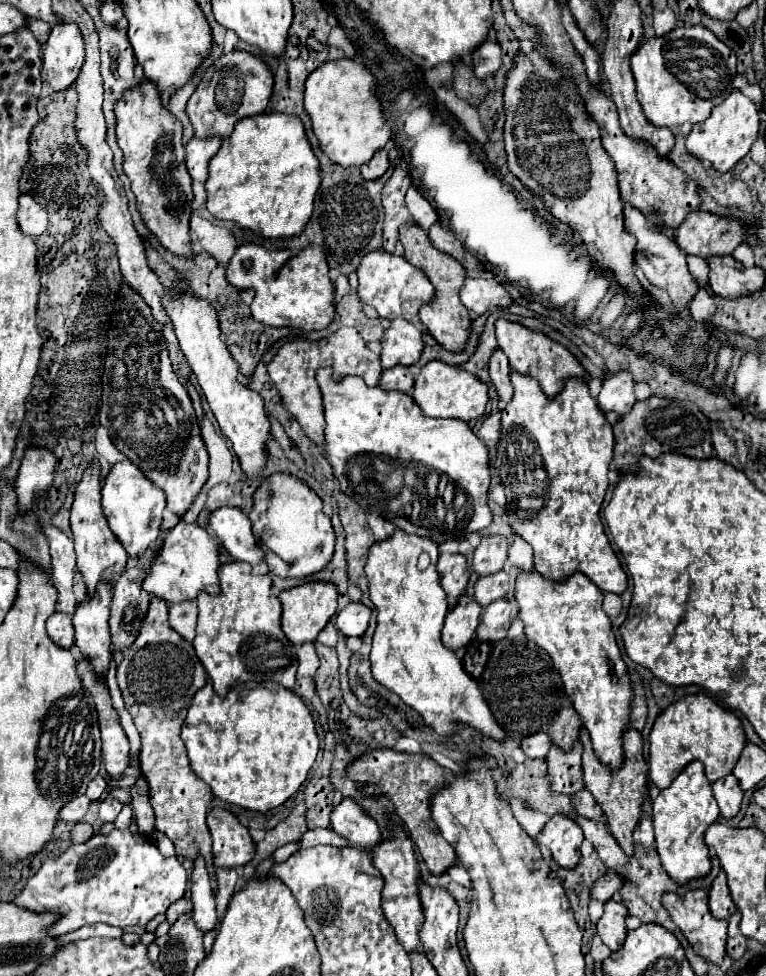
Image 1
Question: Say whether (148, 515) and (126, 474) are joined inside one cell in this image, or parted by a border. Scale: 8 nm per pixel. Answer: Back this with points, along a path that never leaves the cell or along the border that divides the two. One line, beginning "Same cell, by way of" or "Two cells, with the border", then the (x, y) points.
Same cell, by way of (137, 511)

